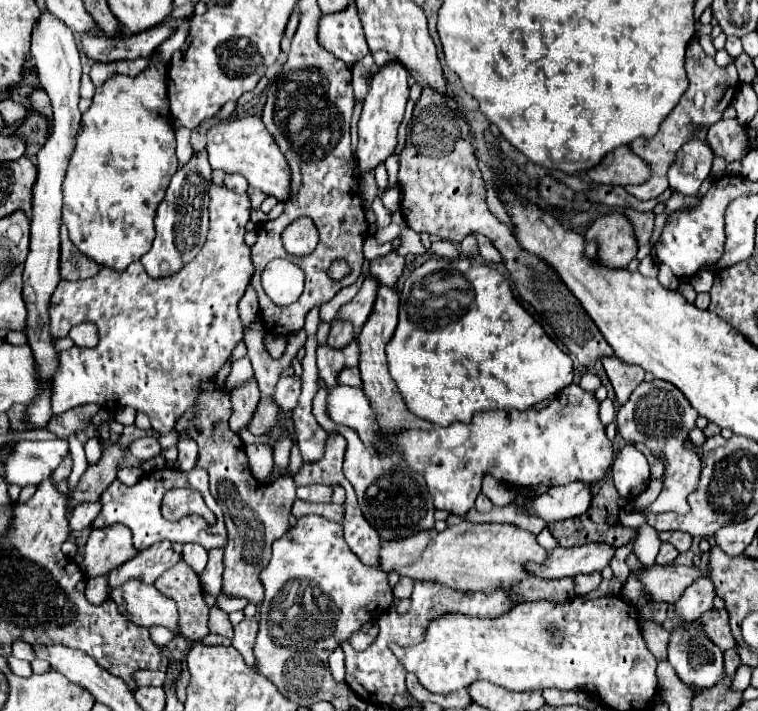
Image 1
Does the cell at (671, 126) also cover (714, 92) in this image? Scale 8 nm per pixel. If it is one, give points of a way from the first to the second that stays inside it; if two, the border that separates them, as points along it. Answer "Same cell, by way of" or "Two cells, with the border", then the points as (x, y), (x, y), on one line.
Same cell, by way of (691, 109), (707, 115)

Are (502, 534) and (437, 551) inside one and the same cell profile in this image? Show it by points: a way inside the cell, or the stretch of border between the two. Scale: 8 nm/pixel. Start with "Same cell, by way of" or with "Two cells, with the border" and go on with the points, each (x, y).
Same cell, by way of (451, 554)

